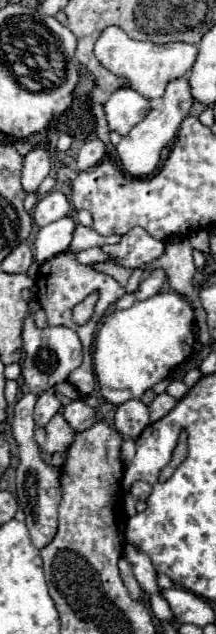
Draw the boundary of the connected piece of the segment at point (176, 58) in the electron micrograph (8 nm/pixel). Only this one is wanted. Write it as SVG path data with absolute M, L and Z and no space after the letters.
M107 26L95 42L93 50L95 58L101 62L103 68L127 80L127 86L139 92L147 100L161 98L167 84L175 78L183 78L197 58L197 46L193 44L155 44L149 41L131 40L119 26Z

